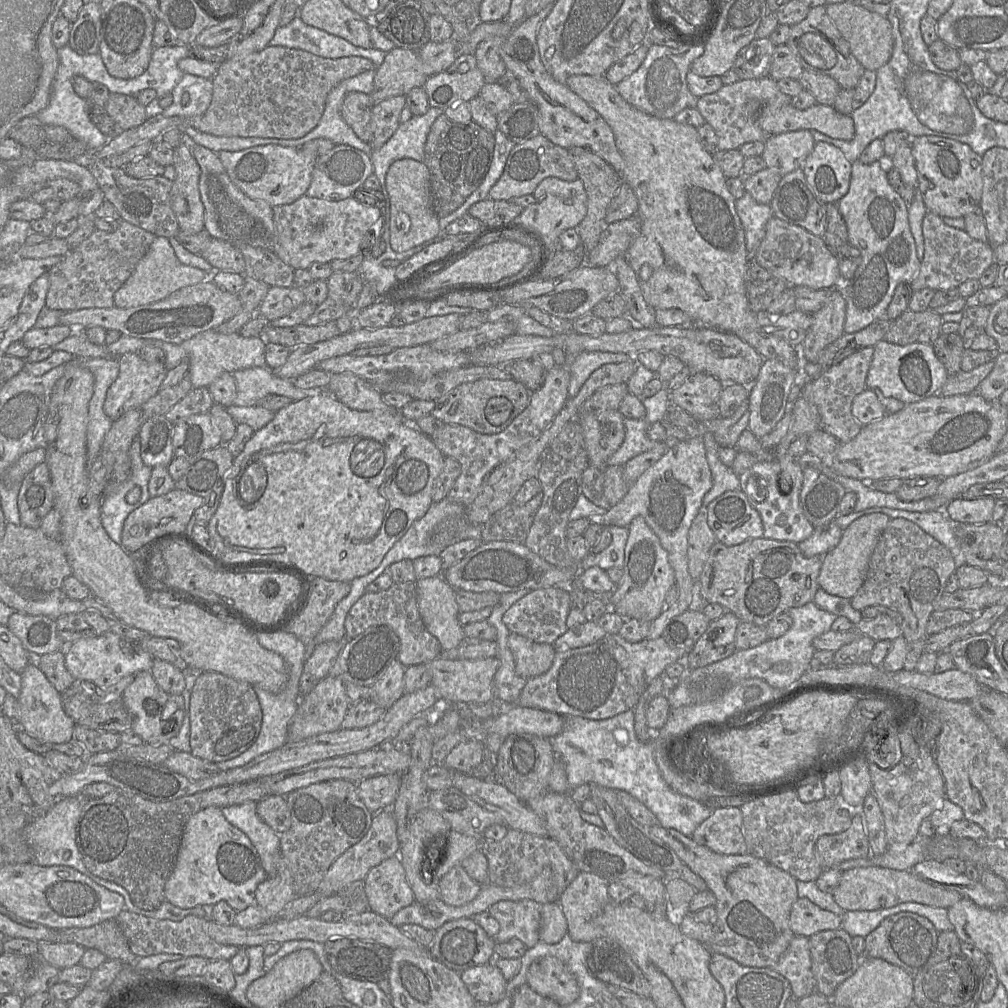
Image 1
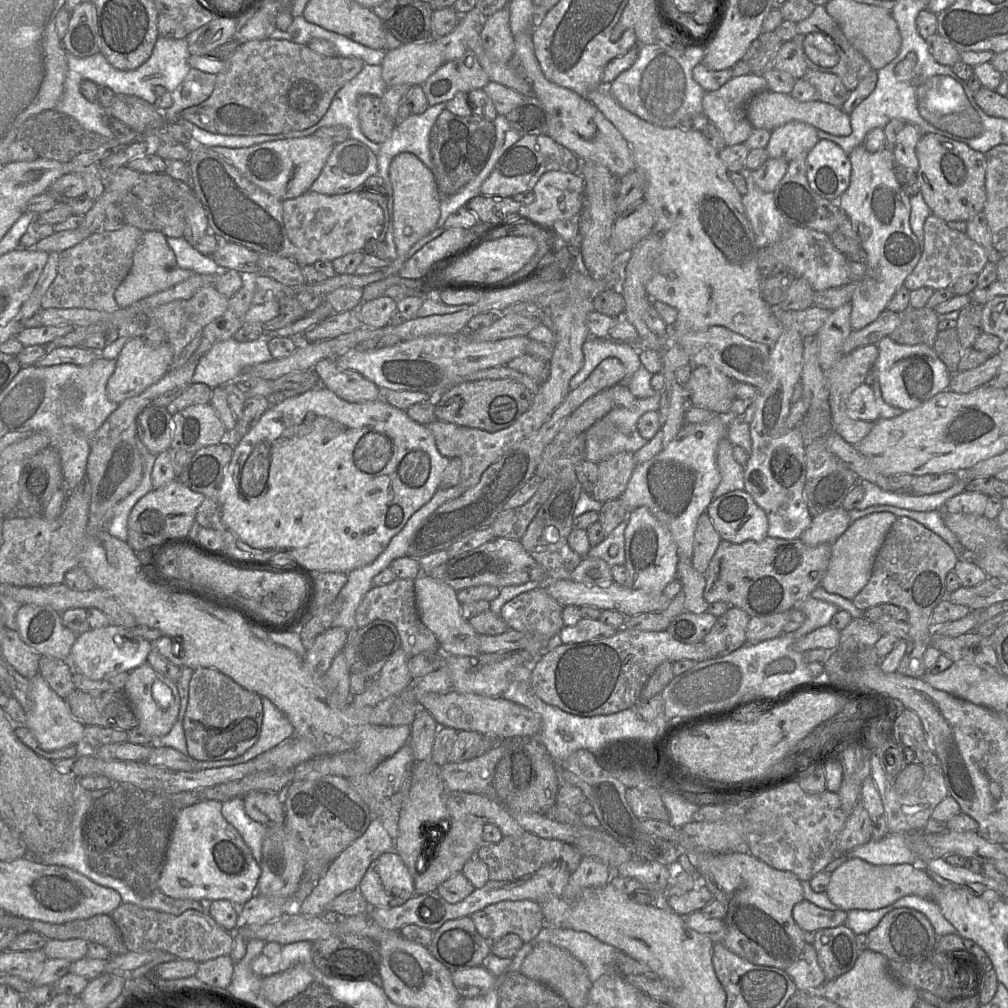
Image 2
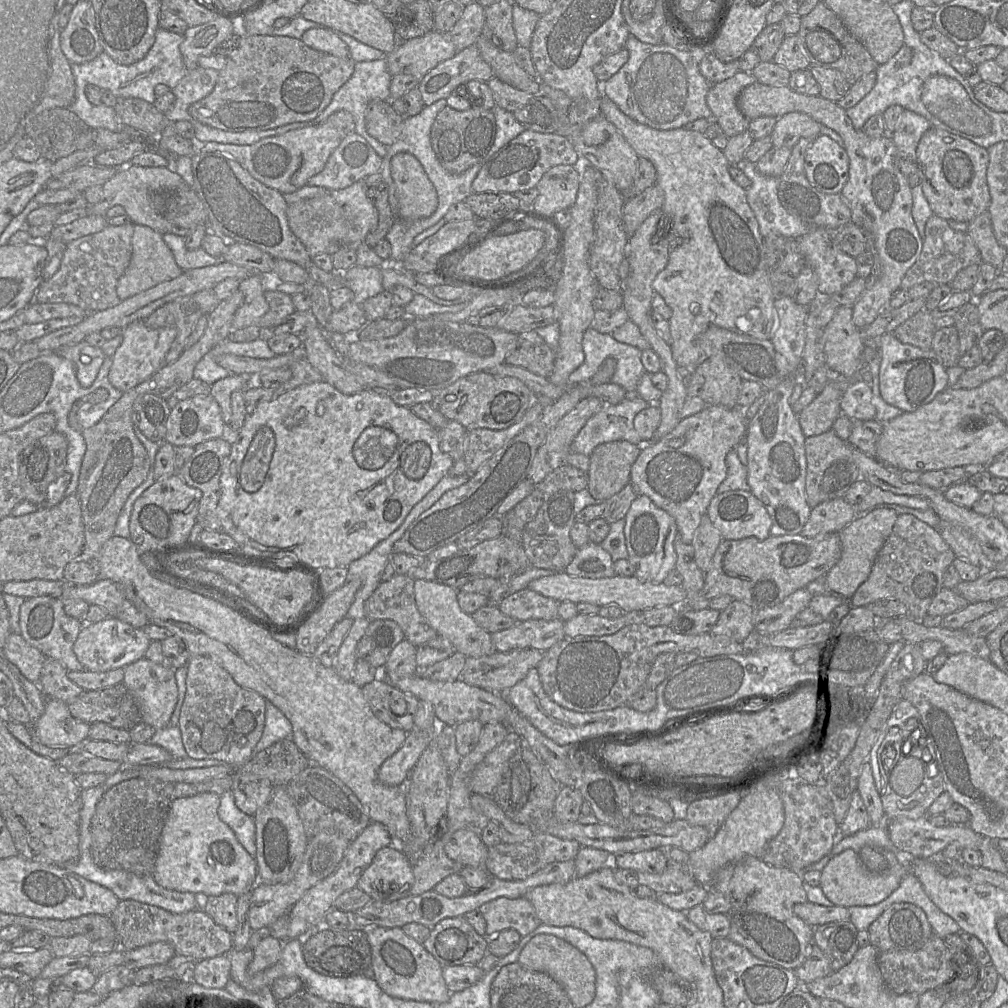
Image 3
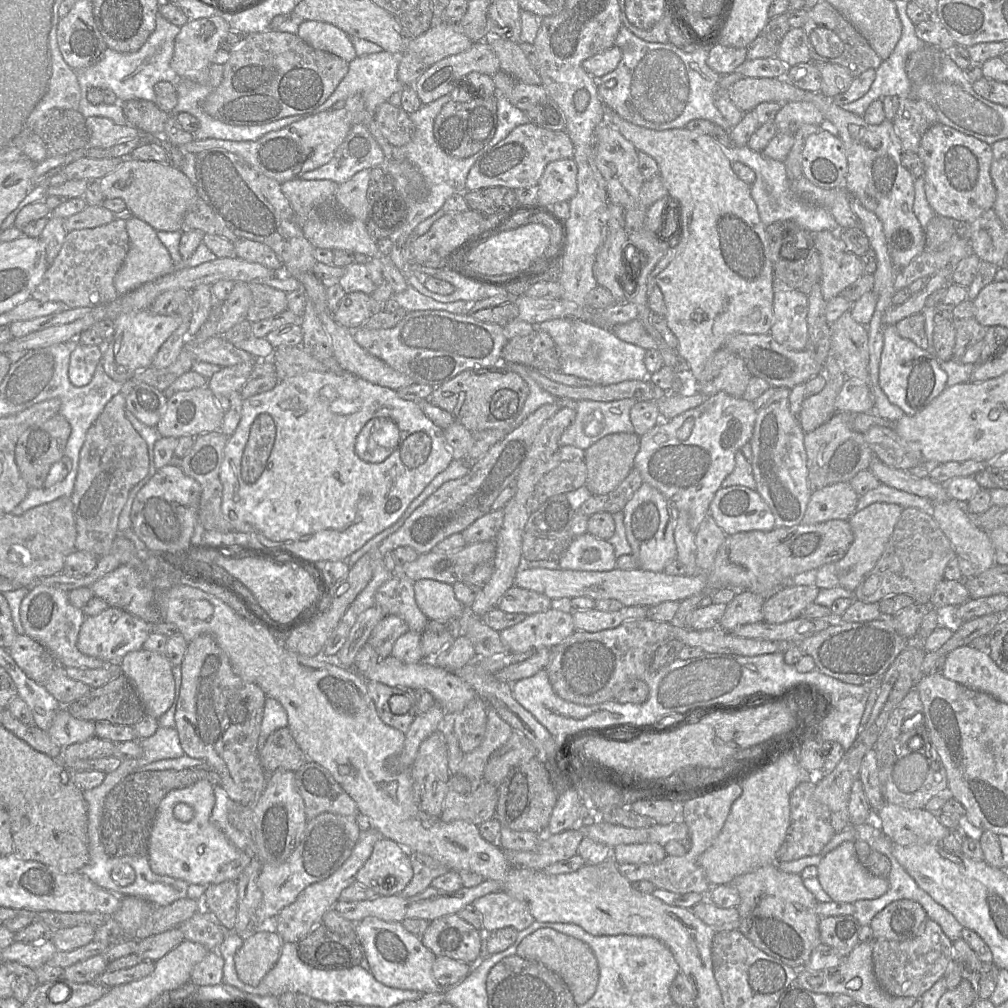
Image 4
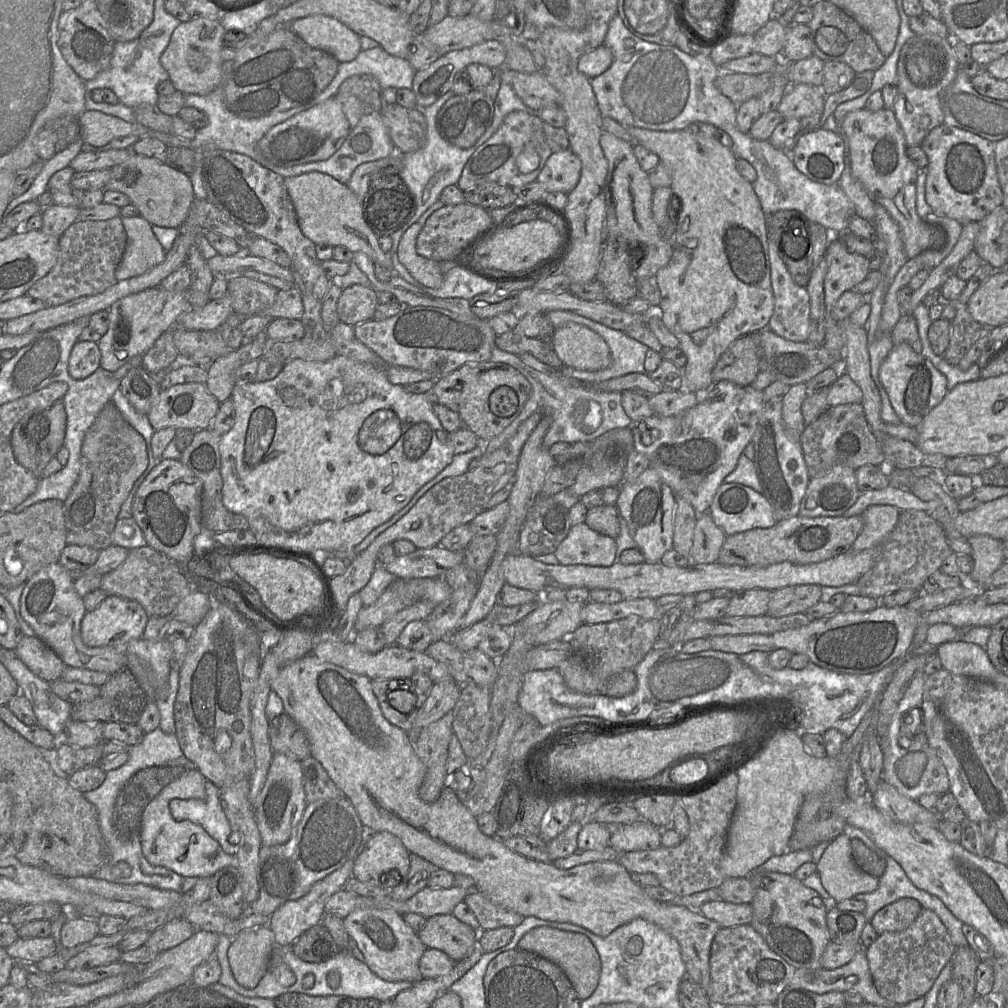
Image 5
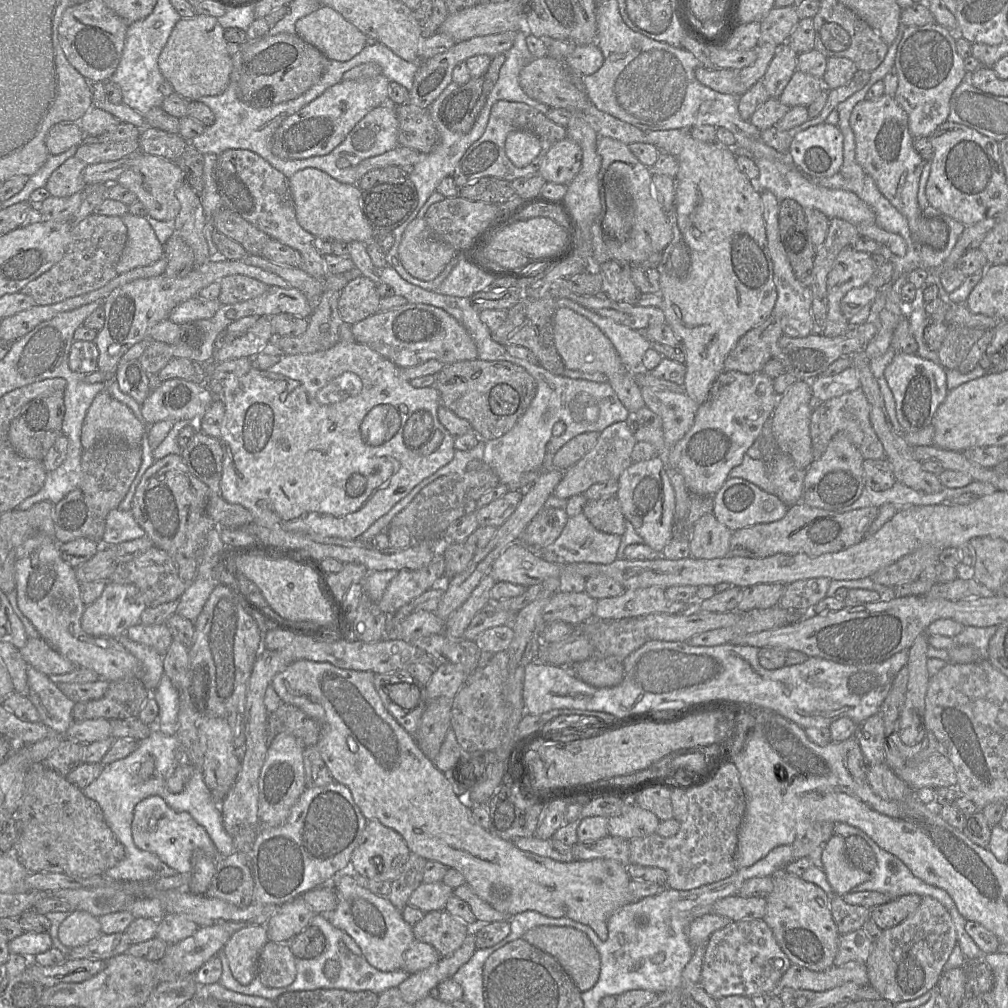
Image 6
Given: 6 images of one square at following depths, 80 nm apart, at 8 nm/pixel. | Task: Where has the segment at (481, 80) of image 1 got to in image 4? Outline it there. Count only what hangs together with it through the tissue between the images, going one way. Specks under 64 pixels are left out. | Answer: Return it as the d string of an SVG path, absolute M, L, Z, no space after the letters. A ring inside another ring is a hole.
M482 40L458 54L430 66L415 82L414 88L423 105L450 94L456 83L471 72L493 76L500 62L487 40Z

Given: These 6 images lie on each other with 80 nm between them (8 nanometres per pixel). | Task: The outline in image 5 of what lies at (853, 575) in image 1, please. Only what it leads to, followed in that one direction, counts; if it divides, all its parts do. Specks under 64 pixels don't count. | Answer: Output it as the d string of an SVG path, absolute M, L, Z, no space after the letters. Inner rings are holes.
M872 505L861 514L863 529L849 550L862 551L877 545L884 545L895 528L900 510L892 505Z

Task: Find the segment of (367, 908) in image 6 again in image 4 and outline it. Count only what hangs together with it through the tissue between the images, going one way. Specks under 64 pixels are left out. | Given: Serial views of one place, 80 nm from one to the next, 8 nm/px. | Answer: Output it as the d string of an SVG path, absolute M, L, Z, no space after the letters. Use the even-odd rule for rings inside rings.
M366 917L354 926L373 977L383 985L402 990L418 991L422 994L442 992L435 981L432 966L436 956L421 940L408 932L401 922L387 922L375 917Z

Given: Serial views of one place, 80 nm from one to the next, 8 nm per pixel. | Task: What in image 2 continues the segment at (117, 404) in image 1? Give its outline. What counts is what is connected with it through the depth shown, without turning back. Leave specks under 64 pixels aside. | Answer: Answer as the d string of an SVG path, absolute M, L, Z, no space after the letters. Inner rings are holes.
M132 337L127 340L115 361L115 371L108 380L106 394L109 400L120 404L157 383L171 368L173 353L168 341L160 346L152 346L142 337Z

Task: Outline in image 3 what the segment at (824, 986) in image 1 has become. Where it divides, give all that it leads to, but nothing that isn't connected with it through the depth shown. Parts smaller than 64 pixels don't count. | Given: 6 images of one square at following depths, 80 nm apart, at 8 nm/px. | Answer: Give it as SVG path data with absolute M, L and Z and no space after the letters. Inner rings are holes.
M849 919L814 928L813 944L827 957L832 971L838 971L853 959L859 949L857 932L857 928Z

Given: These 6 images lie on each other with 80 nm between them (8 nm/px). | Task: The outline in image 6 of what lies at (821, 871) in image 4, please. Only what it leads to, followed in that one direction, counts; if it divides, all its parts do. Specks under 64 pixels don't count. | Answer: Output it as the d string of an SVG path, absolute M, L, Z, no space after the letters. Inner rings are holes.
M833 835L822 852L823 870L833 892L843 896L857 885L871 878L849 861L845 850L845 839L840 835Z

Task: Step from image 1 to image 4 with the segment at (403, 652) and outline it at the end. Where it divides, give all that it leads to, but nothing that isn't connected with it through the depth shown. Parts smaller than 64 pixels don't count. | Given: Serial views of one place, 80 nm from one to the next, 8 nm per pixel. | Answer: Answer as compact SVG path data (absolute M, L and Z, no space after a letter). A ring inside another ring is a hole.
M394 574L388 581L383 583L375 594L375 605L380 607L387 615L396 615L406 622L409 630L422 634L429 622L428 618L418 607L415 600L414 584L402 574Z

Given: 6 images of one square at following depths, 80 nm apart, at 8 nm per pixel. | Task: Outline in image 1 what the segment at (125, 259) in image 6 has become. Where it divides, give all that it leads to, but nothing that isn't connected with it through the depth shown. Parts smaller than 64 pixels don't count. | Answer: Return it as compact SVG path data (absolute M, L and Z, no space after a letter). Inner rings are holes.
M156 236L145 256L138 262L134 272L114 294L114 305L118 308L131 308L161 301L173 292L210 279L205 271L184 265L177 258L169 239Z

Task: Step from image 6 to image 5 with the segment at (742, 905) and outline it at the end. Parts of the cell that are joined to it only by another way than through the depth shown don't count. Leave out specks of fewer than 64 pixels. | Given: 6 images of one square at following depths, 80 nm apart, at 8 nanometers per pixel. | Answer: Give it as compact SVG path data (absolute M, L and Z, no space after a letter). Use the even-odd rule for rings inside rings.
M720 899L704 903L698 911L722 928L750 924L753 914L750 903L735 904Z

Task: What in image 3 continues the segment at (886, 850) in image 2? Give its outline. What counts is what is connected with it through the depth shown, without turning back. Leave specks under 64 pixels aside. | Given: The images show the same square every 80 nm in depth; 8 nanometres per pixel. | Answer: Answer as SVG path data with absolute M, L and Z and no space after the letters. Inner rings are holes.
M886 820L884 822L884 826L869 826L865 830L841 838L836 844L834 844L828 855L824 856L819 861L807 866L804 869L804 872L807 872L809 870L822 871L832 857L847 849L852 849L855 852L859 853L860 849L863 846L870 846L872 848L883 848L885 850L893 851L895 853L903 855L896 849L889 837Z

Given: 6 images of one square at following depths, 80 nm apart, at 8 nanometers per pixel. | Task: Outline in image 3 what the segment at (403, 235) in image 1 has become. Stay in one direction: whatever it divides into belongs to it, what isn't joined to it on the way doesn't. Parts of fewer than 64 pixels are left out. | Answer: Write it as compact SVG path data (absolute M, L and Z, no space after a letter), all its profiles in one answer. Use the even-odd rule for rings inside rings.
M409 152L398 153L392 158L391 172L397 189L398 217L430 217L438 207L438 196L419 160Z

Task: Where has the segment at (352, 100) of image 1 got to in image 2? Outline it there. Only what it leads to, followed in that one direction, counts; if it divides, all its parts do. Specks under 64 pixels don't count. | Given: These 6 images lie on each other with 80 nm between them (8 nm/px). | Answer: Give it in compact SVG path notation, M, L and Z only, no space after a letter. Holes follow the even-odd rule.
M363 94L357 100L358 118L363 134L371 141L385 142L396 127L396 119L386 112L381 98Z

